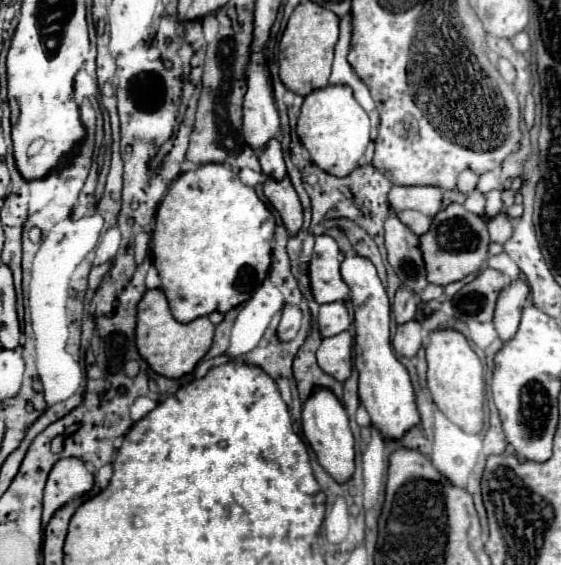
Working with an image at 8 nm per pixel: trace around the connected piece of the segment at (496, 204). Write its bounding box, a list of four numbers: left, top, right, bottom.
[486,192,504,216]

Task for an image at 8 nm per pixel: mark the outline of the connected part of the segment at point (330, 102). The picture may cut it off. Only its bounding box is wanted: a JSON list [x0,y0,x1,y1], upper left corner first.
[296,86,370,178]

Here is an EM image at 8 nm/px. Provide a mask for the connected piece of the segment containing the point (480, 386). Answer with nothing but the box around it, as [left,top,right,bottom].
[426,330,484,434]

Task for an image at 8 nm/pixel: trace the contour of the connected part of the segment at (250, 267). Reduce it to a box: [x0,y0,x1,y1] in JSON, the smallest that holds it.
[152,164,276,324]

